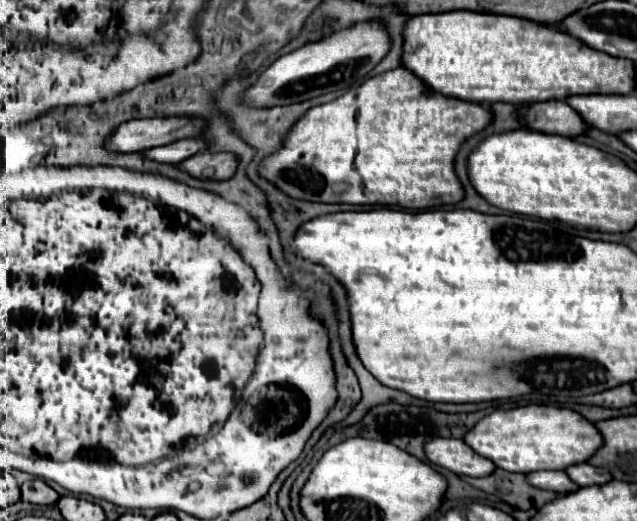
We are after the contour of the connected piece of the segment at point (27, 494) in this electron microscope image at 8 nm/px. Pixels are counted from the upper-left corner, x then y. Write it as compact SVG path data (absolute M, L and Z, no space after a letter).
M27 480L21 484L21 498L31 504L55 504L59 500L59 494L47 486L43 480Z

